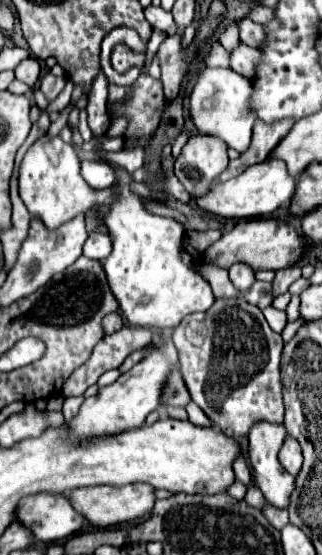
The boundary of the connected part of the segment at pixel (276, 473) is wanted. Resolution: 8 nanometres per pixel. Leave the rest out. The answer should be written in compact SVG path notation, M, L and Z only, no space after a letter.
M259 422L249 432L249 460L253 466L255 486L263 492L265 500L277 508L287 508L289 494L295 488L295 478L289 472L285 472L285 468L281 468L281 464L277 460L277 452L281 448L285 436L287 436L287 432L283 426L269 424L269 422Z

